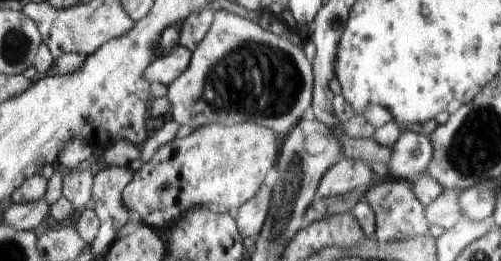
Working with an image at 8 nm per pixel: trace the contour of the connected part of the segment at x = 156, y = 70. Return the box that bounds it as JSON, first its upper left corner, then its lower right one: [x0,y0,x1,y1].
[146,46,192,85]

